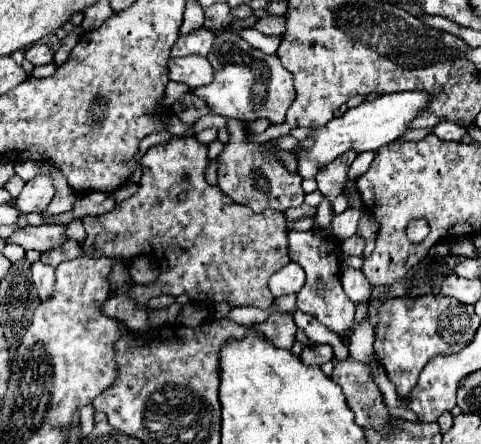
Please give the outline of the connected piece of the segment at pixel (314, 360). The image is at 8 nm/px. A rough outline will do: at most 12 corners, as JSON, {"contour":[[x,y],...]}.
{"contour":[[312,344],[298,358],[306,366],[322,366],[334,360],[334,350],[326,344]]}

